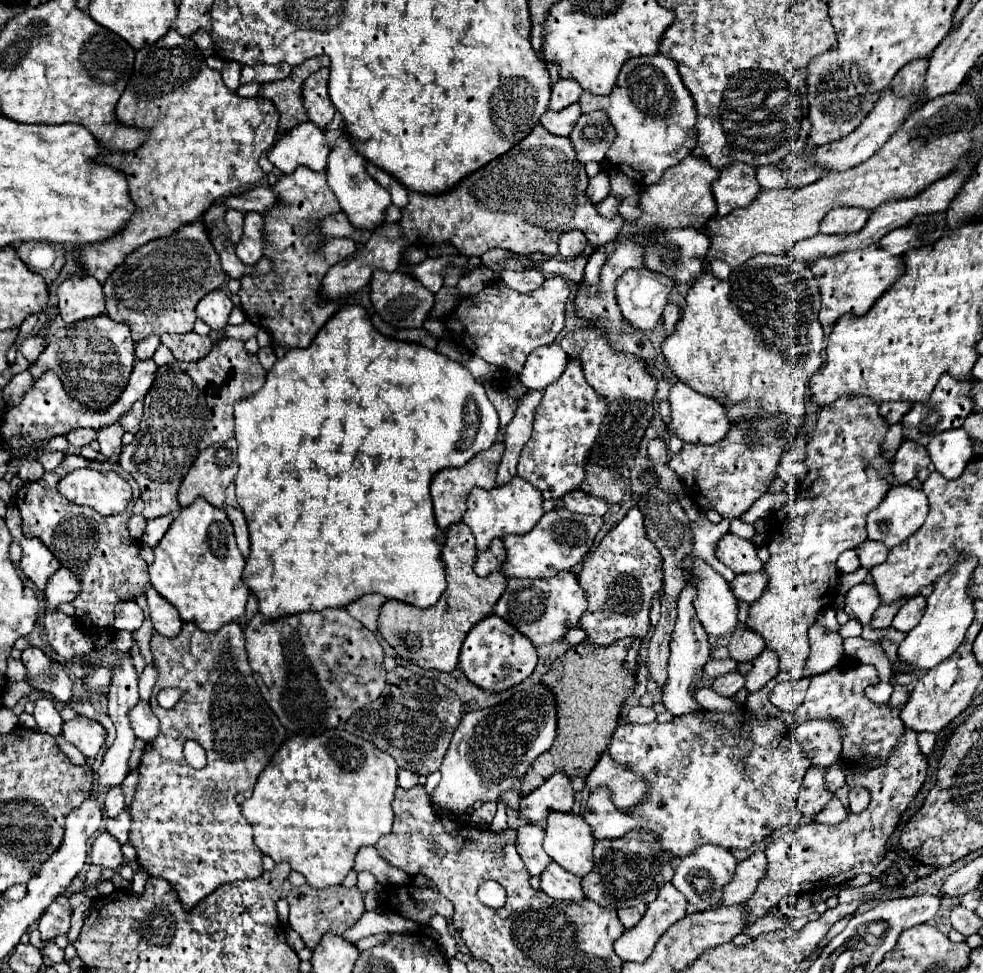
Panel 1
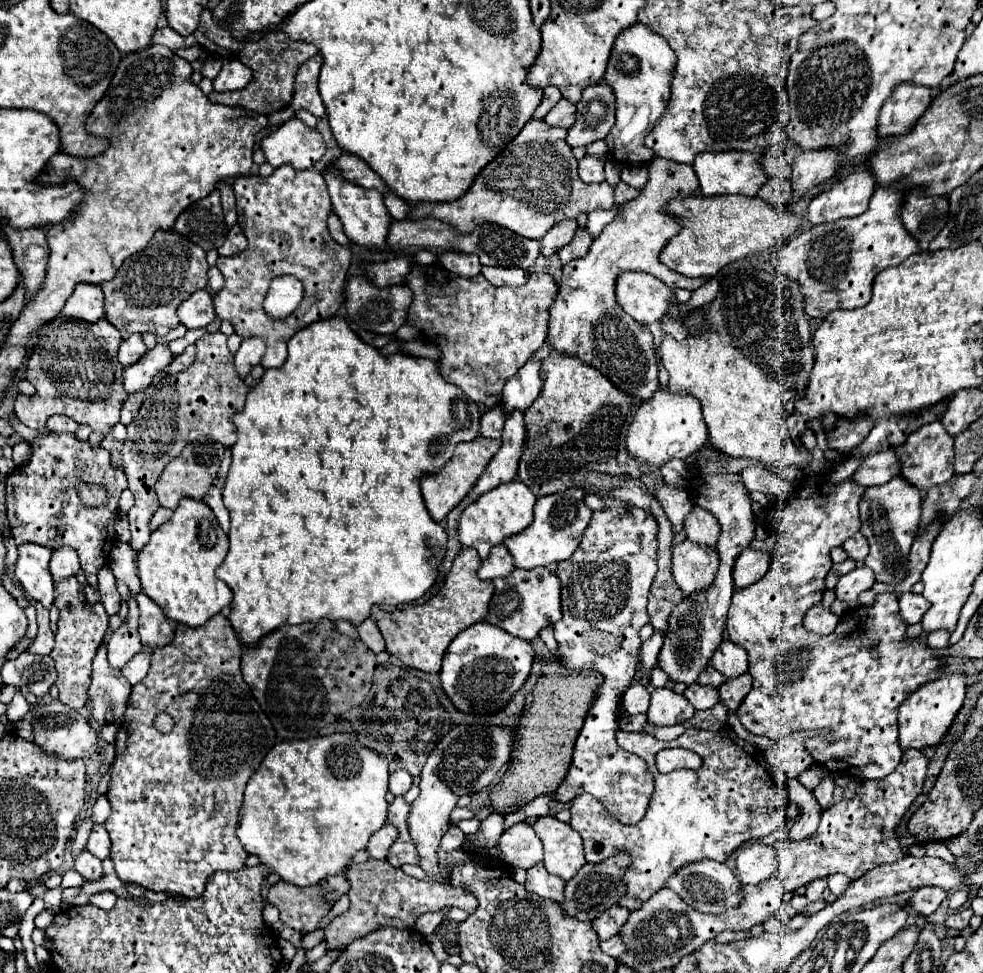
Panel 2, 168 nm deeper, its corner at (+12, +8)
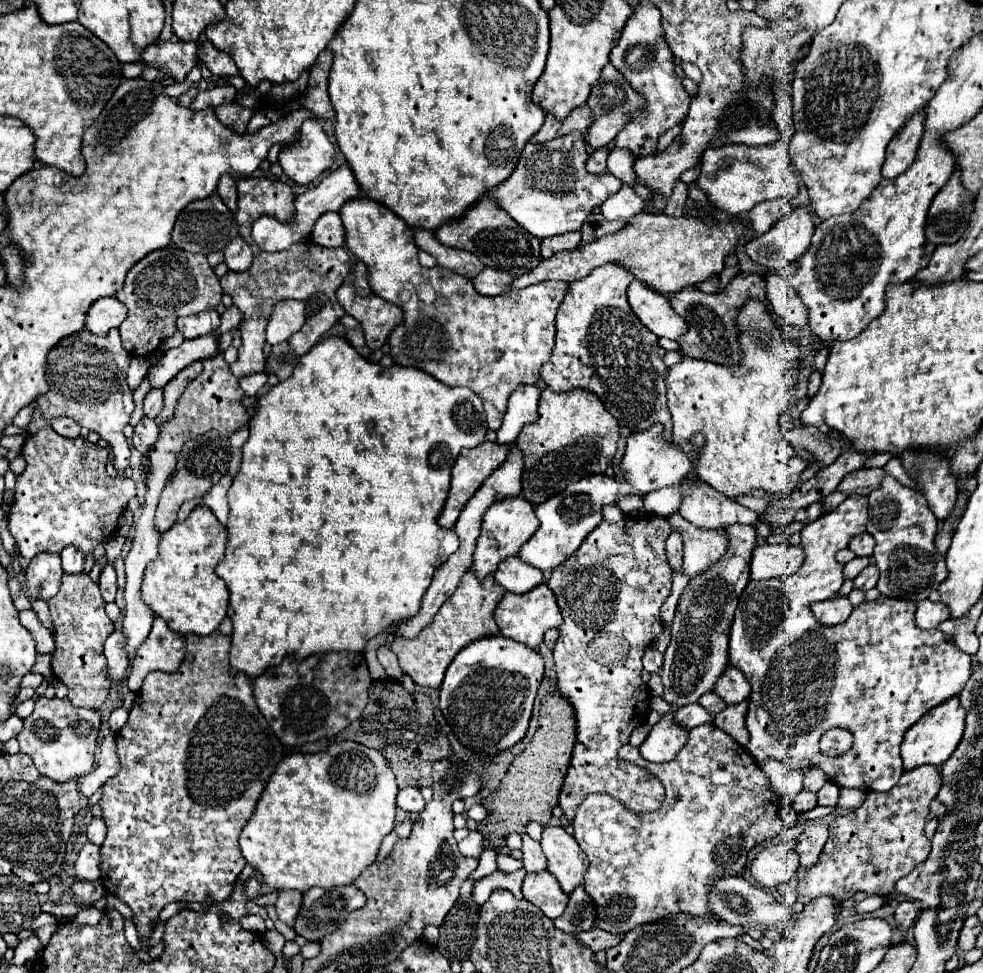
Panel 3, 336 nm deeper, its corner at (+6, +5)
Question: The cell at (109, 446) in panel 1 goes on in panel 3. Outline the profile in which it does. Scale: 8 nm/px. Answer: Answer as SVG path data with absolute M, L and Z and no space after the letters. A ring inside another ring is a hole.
M83 329L81 333L61 339L61 343L49 351L49 391L37 397L37 409L45 421L51 421L53 417L71 417L79 425L99 433L101 439L109 441L115 455L113 467L117 473L129 467L129 443L123 435L123 427L129 423L135 409L133 391L125 381L129 357L131 355L123 349L117 329L111 329L105 337Z

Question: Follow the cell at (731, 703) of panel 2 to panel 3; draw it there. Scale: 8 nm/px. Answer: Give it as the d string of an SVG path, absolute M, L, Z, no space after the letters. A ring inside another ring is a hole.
M743 699L741 703L727 705L721 713L717 713L713 717L713 725L719 727L721 731L733 735L733 739L737 739L737 743L741 743L743 747L749 743L749 731L745 729L747 707L749 707L749 699Z

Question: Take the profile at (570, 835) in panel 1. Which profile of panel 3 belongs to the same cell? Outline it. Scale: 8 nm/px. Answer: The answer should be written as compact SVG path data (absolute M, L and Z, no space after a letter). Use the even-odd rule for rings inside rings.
M547 825L541 837L543 853L549 861L547 871L553 873L563 891L571 893L583 883L587 871L587 855L579 849L579 843L563 827Z

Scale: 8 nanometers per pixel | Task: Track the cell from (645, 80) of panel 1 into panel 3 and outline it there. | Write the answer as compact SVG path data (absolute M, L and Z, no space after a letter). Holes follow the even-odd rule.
M641 1L639 7L635 7L631 19L625 23L621 39L611 51L611 65L631 83L639 95L645 97L645 105L633 113L633 117L615 137L615 147L627 149L635 157L649 155L657 149L659 137L685 119L691 103L689 93L675 73L675 57L665 43L659 9L649 1Z

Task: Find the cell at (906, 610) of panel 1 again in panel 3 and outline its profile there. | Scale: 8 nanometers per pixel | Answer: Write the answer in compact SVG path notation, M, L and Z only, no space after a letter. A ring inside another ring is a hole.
M929 599L925 601L919 601L917 603L917 611L915 611L915 623L921 627L921 629L933 629L937 627L941 621L949 619L949 609L939 601L939 603L933 603Z

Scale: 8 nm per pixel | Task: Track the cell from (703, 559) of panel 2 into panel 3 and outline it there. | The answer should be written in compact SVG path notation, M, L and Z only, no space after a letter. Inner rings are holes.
M679 513L667 517L669 525L681 531L683 537L683 573L693 579L709 571L725 553L725 531L701 531L685 521Z

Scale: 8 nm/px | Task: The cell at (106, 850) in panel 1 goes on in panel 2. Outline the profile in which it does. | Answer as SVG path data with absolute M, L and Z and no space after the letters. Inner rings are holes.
M83 850L83 854L79 854L79 858L75 860L75 870L77 870L87 882L101 880L101 876L103 876L101 860L95 858L93 854L89 854L87 850Z

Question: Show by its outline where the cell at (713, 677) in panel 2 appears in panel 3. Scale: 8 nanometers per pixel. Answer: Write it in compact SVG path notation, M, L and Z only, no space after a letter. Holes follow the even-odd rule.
M707 691L707 693L703 693L703 695L699 697L699 703L701 703L711 715L715 715L717 711L723 711L723 709L727 707L727 703L725 703L715 691Z

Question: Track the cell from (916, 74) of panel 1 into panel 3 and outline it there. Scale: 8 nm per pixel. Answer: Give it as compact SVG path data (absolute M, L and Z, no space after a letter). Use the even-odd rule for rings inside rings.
M917 111L909 121L899 129L899 133L887 145L887 161L883 165L883 177L895 179L911 167L915 153L919 149L921 137L925 133L925 111Z

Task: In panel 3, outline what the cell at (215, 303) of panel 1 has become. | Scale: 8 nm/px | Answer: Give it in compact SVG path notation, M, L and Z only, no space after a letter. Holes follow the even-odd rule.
M211 309L211 311L201 311L197 315L181 317L181 319L177 319L177 327L185 335L185 339L209 335L213 329L219 327L219 313L217 313L217 309Z

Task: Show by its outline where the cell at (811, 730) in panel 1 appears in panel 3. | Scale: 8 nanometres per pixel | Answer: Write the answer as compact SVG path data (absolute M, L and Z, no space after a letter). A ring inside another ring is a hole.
M765 759L761 761L761 769L769 777L773 789L789 803L793 805L795 795L803 789L803 771L801 769L787 769L777 759Z

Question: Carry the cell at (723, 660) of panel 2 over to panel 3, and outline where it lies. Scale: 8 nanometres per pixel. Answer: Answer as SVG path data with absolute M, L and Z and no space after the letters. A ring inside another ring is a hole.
M727 667L725 673L717 679L715 683L715 691L717 695L721 695L725 699L725 703L739 703L745 697L749 697L751 693L751 685L747 681L747 677L737 669L737 667Z

